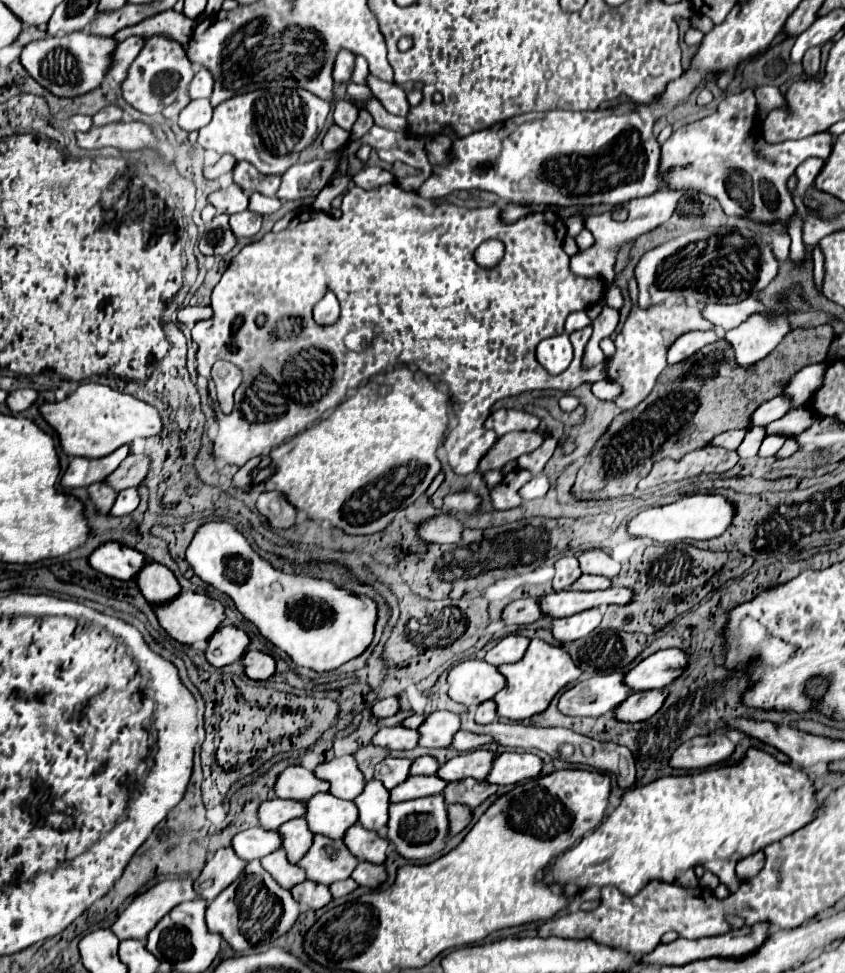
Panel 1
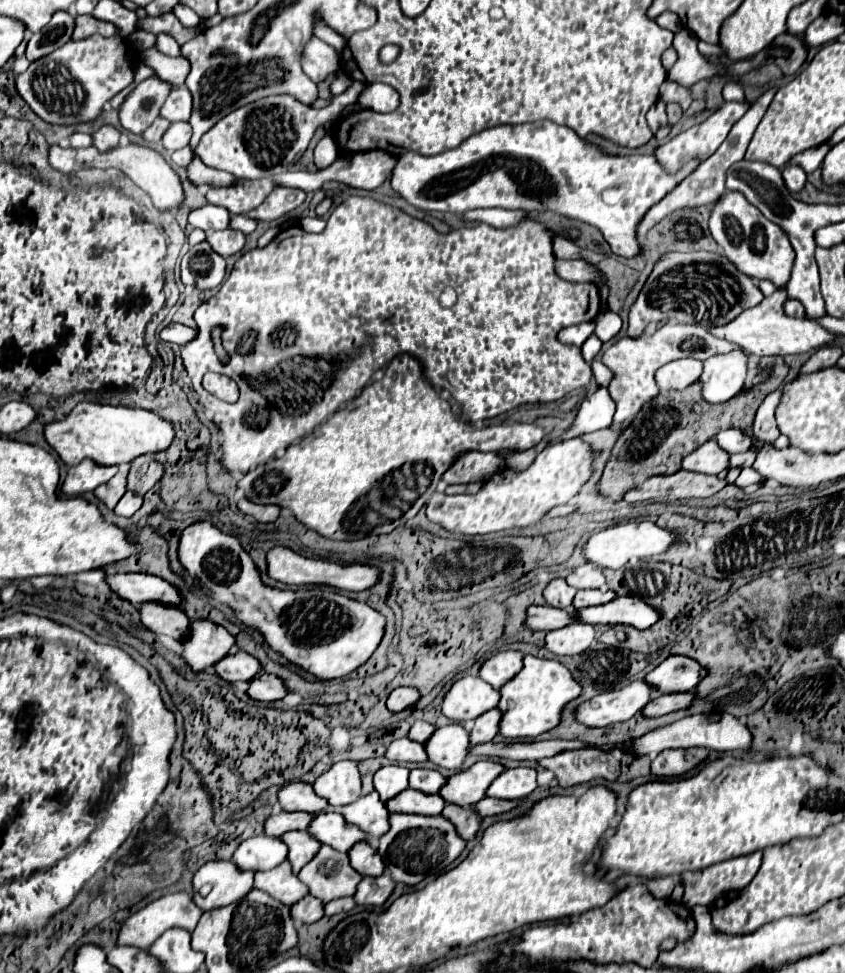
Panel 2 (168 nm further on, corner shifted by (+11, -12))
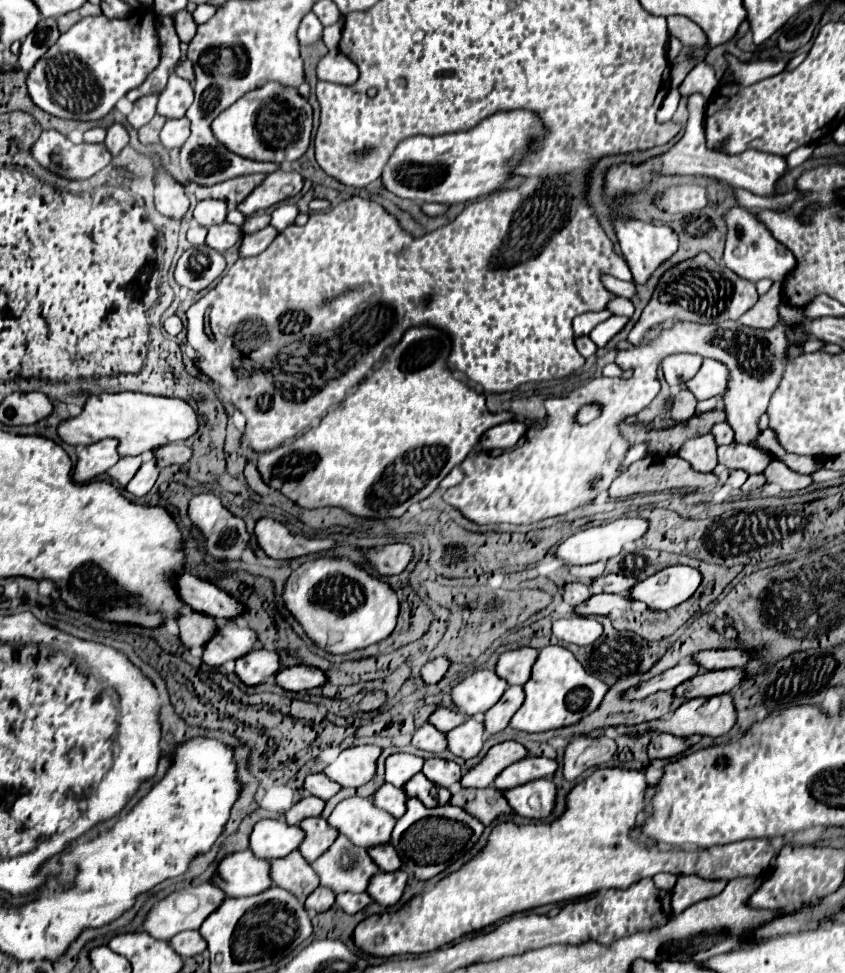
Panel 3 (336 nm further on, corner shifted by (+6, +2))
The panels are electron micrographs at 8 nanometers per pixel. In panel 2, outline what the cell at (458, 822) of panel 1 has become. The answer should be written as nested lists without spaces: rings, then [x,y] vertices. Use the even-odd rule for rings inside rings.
[[[447,804],[443,808],[443,816],[455,824],[455,828],[463,840],[473,840],[481,828],[481,818],[475,812],[475,808],[471,808],[471,806],[463,808],[457,804]]]

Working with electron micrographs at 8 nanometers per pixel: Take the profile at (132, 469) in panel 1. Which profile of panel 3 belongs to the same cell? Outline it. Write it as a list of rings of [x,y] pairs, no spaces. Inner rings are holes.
[[[172,442],[172,444],[164,444],[160,448],[152,450],[152,458],[156,460],[156,466],[162,470],[166,466],[172,464],[186,464],[192,456],[192,450],[184,446],[184,442]]]

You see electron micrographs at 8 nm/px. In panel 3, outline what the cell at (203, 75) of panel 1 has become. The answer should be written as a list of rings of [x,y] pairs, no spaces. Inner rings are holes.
[[[170,76],[166,88],[158,96],[158,114],[166,118],[182,118],[194,100],[192,84],[180,76]]]

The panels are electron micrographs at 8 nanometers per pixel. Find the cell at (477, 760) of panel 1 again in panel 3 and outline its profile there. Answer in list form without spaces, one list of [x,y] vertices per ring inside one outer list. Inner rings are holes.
[[[512,740],[500,742],[500,744],[492,746],[488,750],[488,754],[476,766],[472,766],[470,770],[464,772],[460,784],[472,786],[472,788],[488,788],[506,766],[510,766],[516,760],[522,760],[526,756],[528,756],[528,752],[522,744],[512,742]]]

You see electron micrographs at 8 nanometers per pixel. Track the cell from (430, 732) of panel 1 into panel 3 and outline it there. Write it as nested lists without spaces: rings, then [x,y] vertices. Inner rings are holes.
[[[468,718],[458,728],[446,732],[446,740],[448,740],[448,750],[454,752],[456,756],[464,760],[474,758],[478,756],[484,744],[484,724],[478,722],[476,718]]]

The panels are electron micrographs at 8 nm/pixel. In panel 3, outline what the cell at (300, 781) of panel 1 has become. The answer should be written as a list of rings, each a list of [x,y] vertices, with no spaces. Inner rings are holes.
[[[310,774],[310,776],[306,776],[304,790],[306,790],[306,794],[328,800],[340,790],[340,786],[336,782],[332,782],[332,780],[328,780],[324,774]]]

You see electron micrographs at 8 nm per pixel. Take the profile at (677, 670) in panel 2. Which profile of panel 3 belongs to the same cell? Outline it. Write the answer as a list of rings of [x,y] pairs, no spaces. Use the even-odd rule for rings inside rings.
[[[702,650],[692,654],[692,660],[704,670],[724,670],[724,668],[740,668],[748,662],[750,654],[744,650]]]

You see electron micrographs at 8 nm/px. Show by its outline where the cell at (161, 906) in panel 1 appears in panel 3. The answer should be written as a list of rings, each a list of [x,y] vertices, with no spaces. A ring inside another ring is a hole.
[[[198,884],[198,886],[188,886],[188,888],[182,888],[178,892],[172,892],[170,896],[166,896],[164,900],[156,902],[150,912],[146,914],[144,922],[142,922],[142,928],[154,936],[156,940],[170,940],[174,934],[182,932],[182,930],[198,930],[202,926],[202,922],[210,916],[210,912],[214,912],[222,900],[224,900],[224,892],[220,888],[214,888],[214,884]]]

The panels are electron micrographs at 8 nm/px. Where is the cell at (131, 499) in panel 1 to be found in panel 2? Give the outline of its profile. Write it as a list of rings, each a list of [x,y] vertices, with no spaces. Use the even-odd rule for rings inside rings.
[[[125,492],[123,498],[119,500],[119,504],[115,506],[115,514],[129,518],[129,516],[133,516],[141,508],[141,504],[143,504],[143,496],[133,494],[133,492]]]

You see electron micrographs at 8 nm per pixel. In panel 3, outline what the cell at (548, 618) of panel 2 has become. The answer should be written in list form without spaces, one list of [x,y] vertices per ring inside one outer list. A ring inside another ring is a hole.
[[[594,594],[588,600],[580,602],[574,608],[574,614],[582,614],[582,616],[610,614],[612,610],[624,610],[628,606],[630,606],[630,600],[624,594],[616,594],[616,596],[612,596],[612,594]]]

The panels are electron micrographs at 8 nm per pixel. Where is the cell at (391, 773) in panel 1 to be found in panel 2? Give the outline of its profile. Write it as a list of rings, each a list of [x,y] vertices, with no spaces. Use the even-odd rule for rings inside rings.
[[[385,766],[381,770],[377,770],[375,774],[375,790],[379,792],[381,800],[387,802],[393,796],[397,796],[399,792],[409,788],[409,770],[405,766]]]

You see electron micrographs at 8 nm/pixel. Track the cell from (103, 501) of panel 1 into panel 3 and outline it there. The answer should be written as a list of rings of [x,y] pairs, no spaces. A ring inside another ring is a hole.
[[[128,456],[128,458],[118,460],[116,468],[110,468],[106,474],[124,488],[124,486],[132,480],[132,476],[134,476],[136,470],[140,468],[140,464],[142,464],[142,456],[132,456],[132,458]]]

